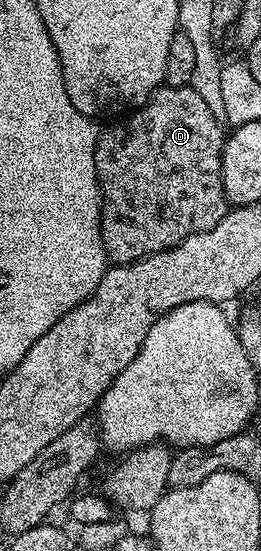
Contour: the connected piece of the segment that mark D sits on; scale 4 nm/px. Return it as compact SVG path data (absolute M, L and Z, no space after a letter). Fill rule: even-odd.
M163 86L150 95L150 101L142 105L141 108L131 111L126 118L126 125L114 124L111 128L103 127L101 129L94 155L98 188L102 192L102 241L107 261L114 266L144 260L147 256L176 247L180 242L184 242L184 238L188 238L192 234L210 232L212 226L216 226L216 222L220 222L220 218L224 218L228 211L228 201L224 194L224 182L222 181L222 147L226 144L227 133L222 132L223 121L218 120L212 114L212 110L208 110L205 95L199 89L189 86L184 88Z

